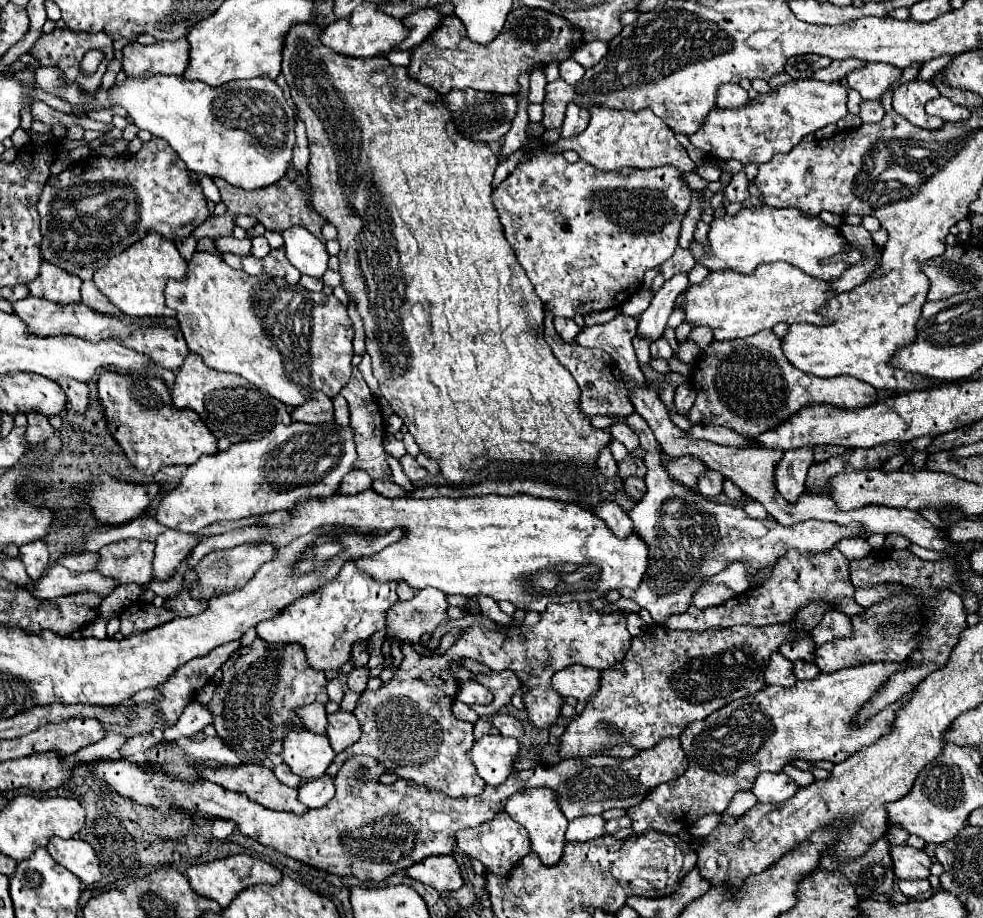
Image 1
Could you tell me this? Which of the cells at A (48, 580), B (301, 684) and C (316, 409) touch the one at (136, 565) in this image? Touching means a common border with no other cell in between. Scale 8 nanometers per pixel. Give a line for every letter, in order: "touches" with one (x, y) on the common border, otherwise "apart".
A: touches (106, 577)
B: apart
C: apart

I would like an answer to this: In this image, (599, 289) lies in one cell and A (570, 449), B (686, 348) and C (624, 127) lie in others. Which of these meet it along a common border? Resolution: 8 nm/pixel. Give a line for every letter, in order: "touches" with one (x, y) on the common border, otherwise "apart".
A: touches (514, 251)
B: apart
C: touches (630, 167)

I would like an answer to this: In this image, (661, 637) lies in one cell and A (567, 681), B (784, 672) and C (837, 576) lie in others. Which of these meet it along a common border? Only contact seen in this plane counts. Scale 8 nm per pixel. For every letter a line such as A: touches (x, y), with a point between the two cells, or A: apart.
A: touches (598, 687)
B: touches (766, 667)
C: touches (748, 624)

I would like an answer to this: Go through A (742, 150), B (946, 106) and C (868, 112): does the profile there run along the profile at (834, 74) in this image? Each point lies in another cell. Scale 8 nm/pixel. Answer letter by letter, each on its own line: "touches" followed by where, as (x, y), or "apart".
A: touches (825, 81)
B: apart
C: apart

